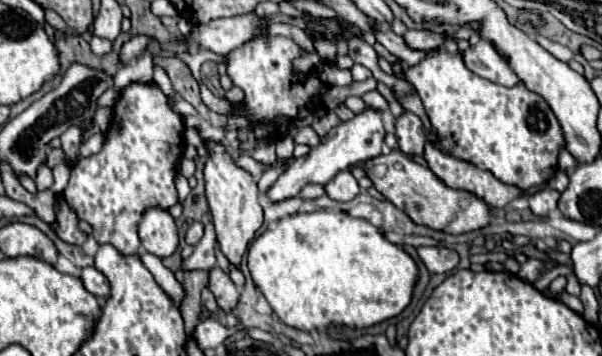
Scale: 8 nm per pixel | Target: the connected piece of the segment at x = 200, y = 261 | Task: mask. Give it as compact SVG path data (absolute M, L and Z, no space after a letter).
M212 221L204 223L204 237L198 245L194 245L194 253L182 263L182 269L210 269L210 265L216 265L214 249L218 247L216 233Z

